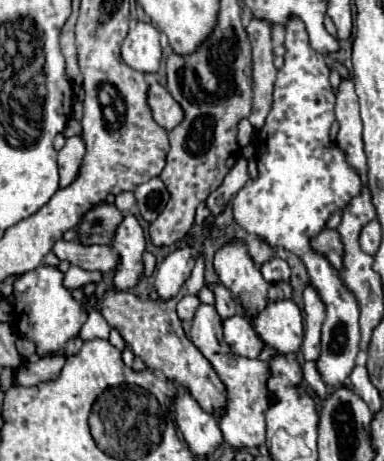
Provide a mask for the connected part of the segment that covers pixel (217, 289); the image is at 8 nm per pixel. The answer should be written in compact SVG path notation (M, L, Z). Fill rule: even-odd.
M219 284L219 286L209 286L209 288L211 288L213 294L215 294L215 308L217 308L219 316L221 316L223 320L235 316L235 314L237 314L237 308L235 308L235 300L233 300L231 292L229 292L225 286L221 286L221 284Z

